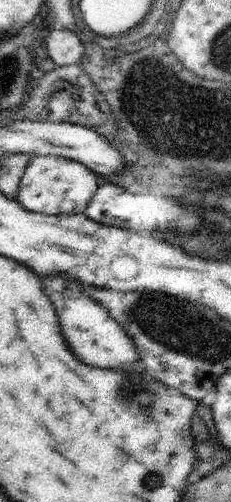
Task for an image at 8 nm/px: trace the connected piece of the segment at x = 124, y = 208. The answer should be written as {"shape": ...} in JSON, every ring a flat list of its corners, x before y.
{"shape":[[113,182,98,187,91,202,88,202,87,216,91,220,103,222,103,224,115,224,115,226,121,226,121,228,147,230,147,232,155,232,155,230,157,232,165,232,165,230,189,232,191,228,201,226,201,218,195,212,195,208,193,210,183,210,179,204,175,206,173,198,129,193,126,192,125,188,113,184]]}

